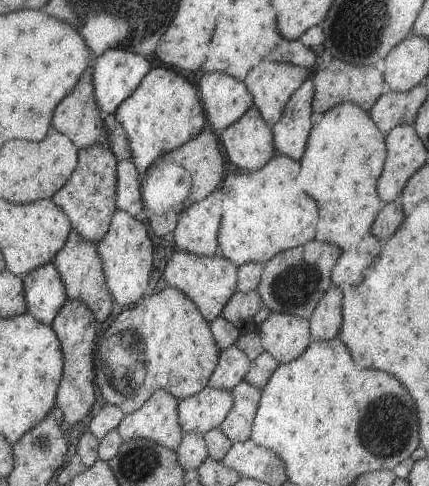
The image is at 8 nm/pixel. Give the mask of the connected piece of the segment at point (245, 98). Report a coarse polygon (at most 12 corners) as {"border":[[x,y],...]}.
{"border":[[206,71],[199,98],[213,131],[253,105],[242,81]]}

